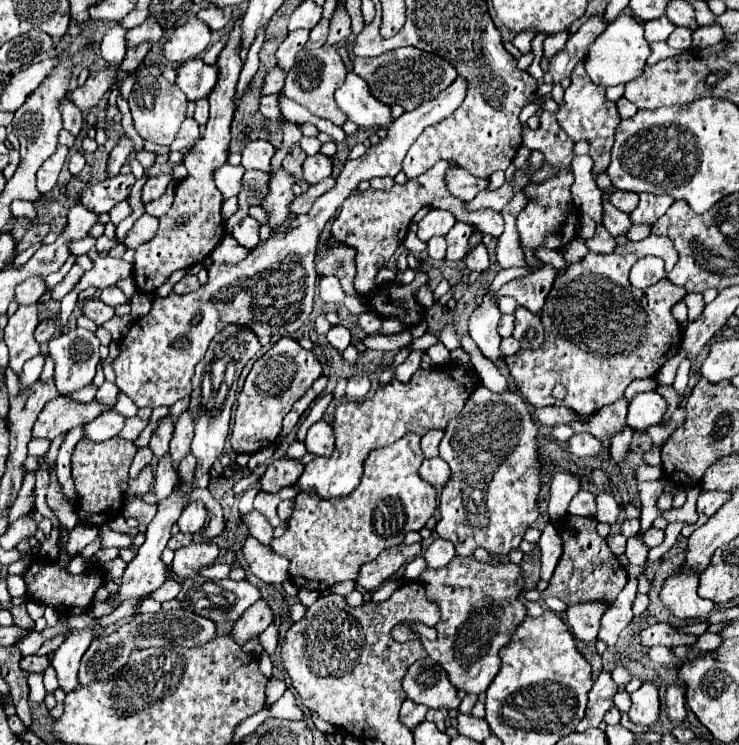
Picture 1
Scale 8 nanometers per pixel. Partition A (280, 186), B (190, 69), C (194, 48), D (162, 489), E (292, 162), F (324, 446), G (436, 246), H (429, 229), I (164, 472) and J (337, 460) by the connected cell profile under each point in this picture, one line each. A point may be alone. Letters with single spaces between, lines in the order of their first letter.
A
B
C
D I
E
F
G
H
J

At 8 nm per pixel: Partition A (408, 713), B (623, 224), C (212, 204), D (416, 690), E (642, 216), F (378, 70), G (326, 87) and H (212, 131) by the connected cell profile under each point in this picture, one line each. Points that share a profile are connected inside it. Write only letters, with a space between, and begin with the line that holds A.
A
B
C H
D
E
F
G

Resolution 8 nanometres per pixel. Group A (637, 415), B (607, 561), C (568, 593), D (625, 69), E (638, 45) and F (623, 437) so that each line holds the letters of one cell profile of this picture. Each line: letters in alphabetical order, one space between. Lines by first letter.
A
B C
D E
F

